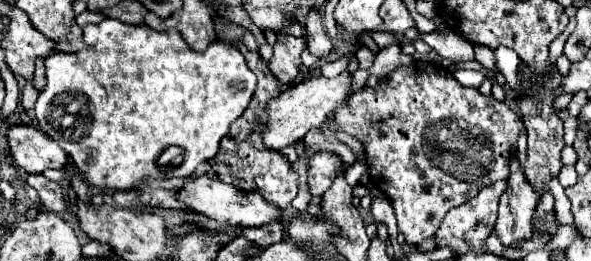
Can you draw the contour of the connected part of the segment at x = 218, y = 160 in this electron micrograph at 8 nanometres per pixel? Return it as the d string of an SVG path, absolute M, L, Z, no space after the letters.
M238 40L236 46L242 52L242 56L246 58L246 64L250 66L250 70L256 74L258 84L256 84L256 92L254 92L248 108L230 126L230 132L220 140L220 150L210 160L210 164L220 182L228 182L244 192L246 190L258 192L258 194L262 194L262 198L268 204L274 204L276 208L284 210L296 198L298 174L292 172L290 162L286 162L286 158L280 156L276 150L264 150L264 146L260 146L260 122L264 122L264 102L268 102L268 98L274 98L276 94L280 94L280 86L278 86L278 80L272 78L272 74L268 74L268 66L258 52L248 50L242 40Z

